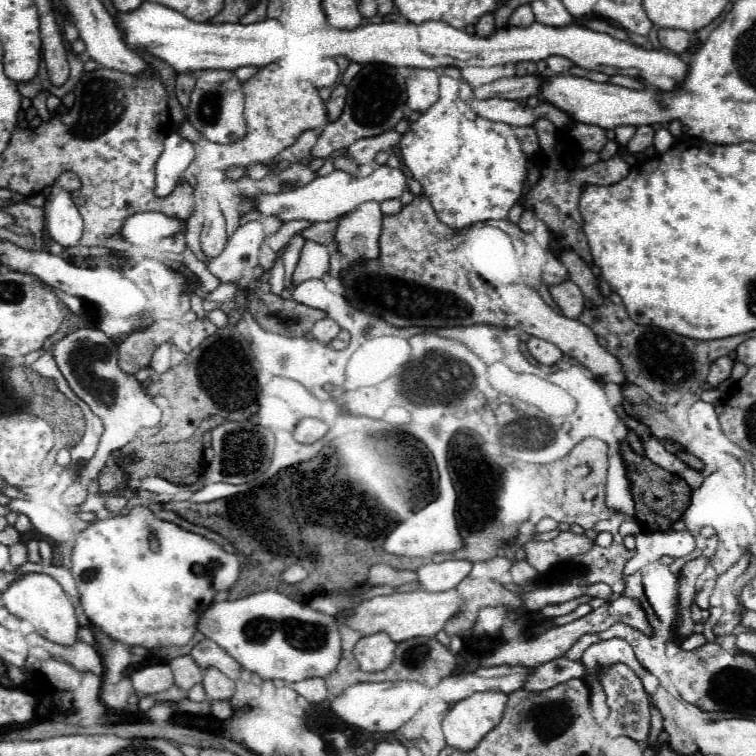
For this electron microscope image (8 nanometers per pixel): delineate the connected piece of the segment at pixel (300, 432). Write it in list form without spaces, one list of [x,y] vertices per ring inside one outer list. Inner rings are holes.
[[[305,418],[295,428],[295,440],[301,444],[313,444],[329,432],[329,426],[317,418]]]

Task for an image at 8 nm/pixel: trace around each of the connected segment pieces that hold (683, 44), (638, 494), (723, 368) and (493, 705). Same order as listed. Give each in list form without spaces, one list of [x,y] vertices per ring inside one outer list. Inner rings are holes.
[[[661,28],[657,32],[659,36],[659,42],[665,50],[673,52],[673,54],[685,54],[689,50],[689,32],[685,30],[667,30],[667,28]]]
[[[621,442],[621,458],[627,470],[627,480],[631,484],[631,496],[635,500],[635,520],[641,524],[643,532],[667,532],[671,524],[683,516],[691,504],[691,488],[683,478],[663,470],[653,464],[647,456],[635,454],[627,442]]]
[[[723,356],[723,358],[717,358],[713,364],[711,364],[711,370],[709,370],[709,376],[707,376],[707,382],[717,388],[721,382],[725,382],[731,374],[731,368],[733,368],[733,358],[731,356]]]
[[[481,692],[453,704],[443,720],[443,736],[447,746],[471,752],[483,736],[501,720],[507,694]]]

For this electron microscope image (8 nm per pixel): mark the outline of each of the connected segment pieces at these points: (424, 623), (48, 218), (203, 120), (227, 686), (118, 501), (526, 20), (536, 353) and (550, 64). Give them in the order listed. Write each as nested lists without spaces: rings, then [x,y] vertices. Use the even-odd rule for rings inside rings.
[[[415,590],[415,592],[401,592],[401,594],[389,594],[389,596],[375,596],[371,600],[365,600],[357,606],[357,612],[339,622],[345,622],[349,628],[361,632],[361,634],[375,634],[375,632],[387,632],[393,642],[403,642],[415,636],[435,636],[447,620],[451,620],[461,608],[461,596],[457,590],[447,592],[427,592],[427,590]]]
[[[67,190],[57,192],[45,204],[45,224],[49,236],[63,248],[73,248],[79,244],[83,232],[83,220],[71,200]]]
[[[205,70],[197,78],[195,90],[191,94],[191,104],[187,110],[187,120],[211,142],[231,144],[245,136],[245,118],[243,118],[243,92],[241,82],[231,70]]]
[[[209,668],[203,674],[203,688],[207,694],[207,700],[231,700],[235,682],[229,680],[225,674],[221,674],[217,668]]]
[[[111,494],[111,496],[105,498],[105,506],[107,506],[109,512],[119,514],[119,512],[125,510],[125,506],[127,506],[127,498],[121,496],[121,494]]]
[[[519,6],[513,14],[511,14],[511,20],[509,20],[509,24],[511,26],[529,26],[529,24],[533,24],[533,12],[529,10],[529,6]]]
[[[529,338],[527,342],[527,348],[531,352],[531,356],[539,362],[539,364],[545,364],[545,366],[553,366],[555,362],[559,362],[563,358],[563,352],[551,344],[551,342],[545,342],[541,338]]]
[[[551,56],[546,60],[548,69],[554,74],[567,74],[571,62],[563,56]]]

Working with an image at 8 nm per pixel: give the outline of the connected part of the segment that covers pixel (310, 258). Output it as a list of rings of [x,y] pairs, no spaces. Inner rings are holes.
[[[307,242],[305,250],[301,252],[301,262],[293,274],[293,288],[311,278],[321,278],[329,270],[329,252],[325,246]]]

